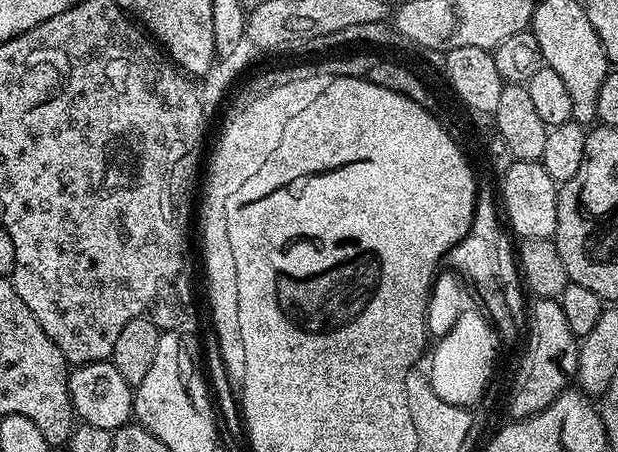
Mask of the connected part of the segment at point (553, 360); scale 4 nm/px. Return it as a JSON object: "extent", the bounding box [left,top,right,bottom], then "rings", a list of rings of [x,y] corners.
{"extent":[510,299,579,420],"rings":[[[535,299],[528,312],[529,324],[534,337],[526,348],[522,369],[518,372],[518,385],[510,400],[510,412],[514,420],[525,420],[527,416],[543,412],[557,396],[571,387],[578,374],[579,341],[572,330],[568,330],[568,318],[564,318],[564,310],[557,300]]]}

